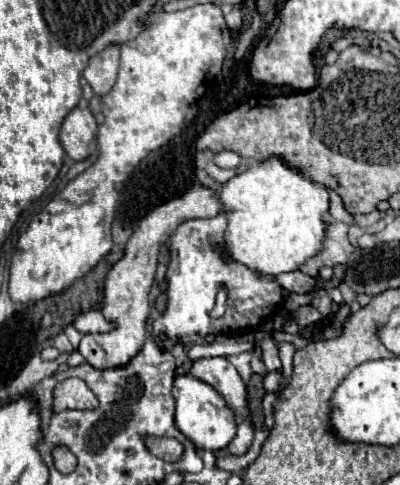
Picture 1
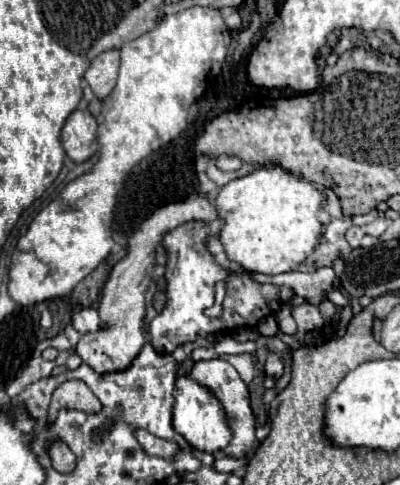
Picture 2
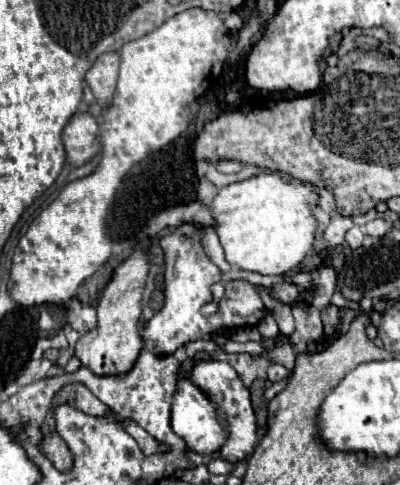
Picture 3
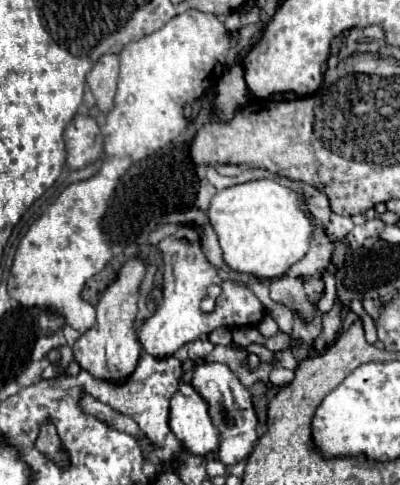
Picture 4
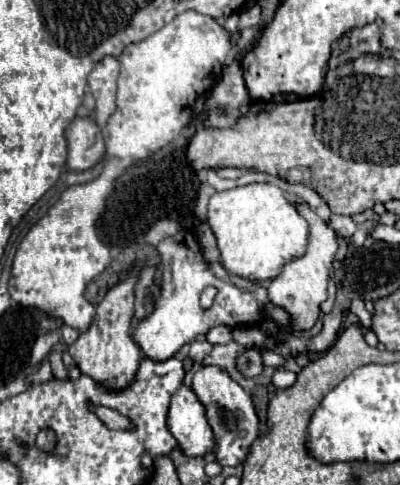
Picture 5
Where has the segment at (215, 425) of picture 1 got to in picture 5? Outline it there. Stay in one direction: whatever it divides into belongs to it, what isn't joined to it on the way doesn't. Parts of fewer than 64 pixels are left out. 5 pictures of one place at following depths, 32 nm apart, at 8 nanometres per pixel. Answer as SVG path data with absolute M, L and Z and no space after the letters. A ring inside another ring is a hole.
M184 384L172 396L168 428L186 456L204 456L216 446L204 404L198 400L194 390Z

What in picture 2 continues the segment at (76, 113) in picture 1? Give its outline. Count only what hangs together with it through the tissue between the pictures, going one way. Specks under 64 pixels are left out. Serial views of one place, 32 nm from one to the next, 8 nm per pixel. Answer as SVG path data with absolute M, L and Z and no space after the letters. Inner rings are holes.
M74 110L60 132L60 140L68 158L76 164L86 162L98 148L96 134L98 124L94 116L88 110Z

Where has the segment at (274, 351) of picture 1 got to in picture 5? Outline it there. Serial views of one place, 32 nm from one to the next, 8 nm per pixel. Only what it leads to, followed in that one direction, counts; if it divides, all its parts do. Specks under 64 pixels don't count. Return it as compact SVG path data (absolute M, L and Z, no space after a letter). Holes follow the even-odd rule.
M276 368L274 374L272 374L272 384L276 388L288 388L294 382L296 382L296 374L290 372L290 370L286 370L286 368Z

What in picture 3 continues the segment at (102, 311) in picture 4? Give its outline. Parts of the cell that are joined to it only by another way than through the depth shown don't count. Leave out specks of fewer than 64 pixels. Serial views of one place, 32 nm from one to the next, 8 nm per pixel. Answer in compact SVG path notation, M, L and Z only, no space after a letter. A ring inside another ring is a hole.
M192 200L188 204L178 204L164 208L154 214L152 220L146 222L144 230L134 238L134 250L132 254L114 270L110 282L106 284L102 298L98 302L98 328L92 332L86 332L78 344L74 356L82 360L84 366L92 368L98 376L114 376L120 372L128 372L132 364L136 362L136 356L144 348L144 340L140 334L140 314L142 314L142 292L146 284L146 276L150 272L150 258L148 258L148 244L164 230L164 228L176 228L186 222L196 222L202 226L210 226L214 222L214 216L210 208L198 200Z

